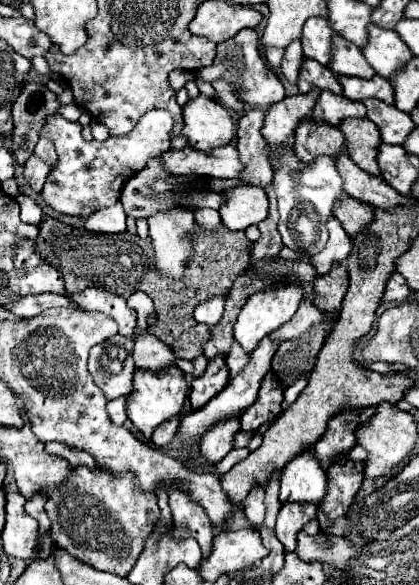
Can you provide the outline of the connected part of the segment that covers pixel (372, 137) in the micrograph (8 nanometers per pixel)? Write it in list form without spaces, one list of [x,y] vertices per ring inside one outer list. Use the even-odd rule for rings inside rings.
[[[367,117],[365,119],[345,119],[341,121],[339,129],[345,137],[345,145],[347,145],[351,159],[363,171],[371,175],[379,175],[375,155],[381,145],[381,135],[379,135],[377,125],[373,125]]]

